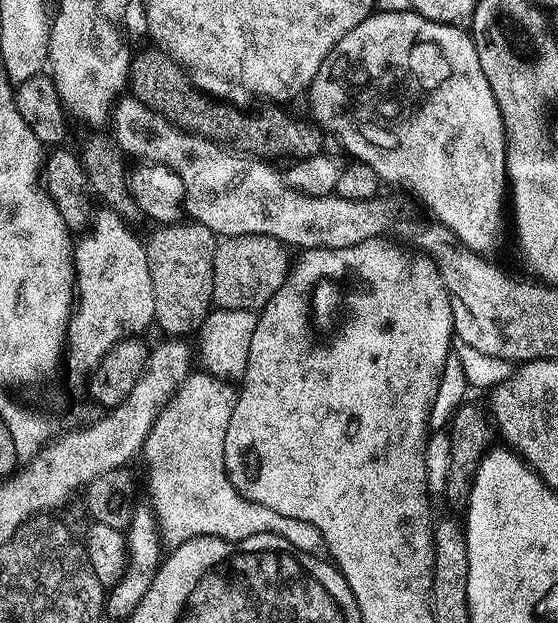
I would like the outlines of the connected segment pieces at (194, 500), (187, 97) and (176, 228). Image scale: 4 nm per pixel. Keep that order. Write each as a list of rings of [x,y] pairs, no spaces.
[[[196,370],[176,385],[160,413],[156,415],[156,421],[148,432],[148,439],[143,441],[142,448],[144,464],[148,467],[148,496],[152,499],[150,511],[155,517],[161,545],[171,550],[194,536],[221,536],[223,540],[241,540],[254,534],[274,534],[286,538],[290,546],[306,554],[327,557],[328,544],[320,531],[310,526],[310,522],[286,518],[286,514],[278,514],[278,510],[270,510],[270,506],[250,502],[245,496],[238,494],[238,490],[230,482],[226,474],[224,451],[226,430],[230,426],[230,414],[234,414],[237,395],[237,389],[229,381],[219,380],[203,370]]]
[[[159,50],[152,52],[136,52],[132,57],[132,71],[130,73],[130,92],[150,110],[162,114],[174,125],[175,128],[181,128],[183,132],[190,132],[193,136],[201,136],[207,140],[212,140],[219,144],[221,148],[229,149],[237,154],[243,154],[253,158],[267,158],[269,161],[288,160],[295,162],[305,160],[311,156],[321,155],[320,147],[324,132],[311,119],[295,120],[292,116],[287,116],[283,112],[283,107],[268,106],[265,112],[260,112],[257,116],[251,116],[248,112],[243,112],[240,108],[235,108],[232,104],[219,104],[216,100],[211,100],[204,92],[199,92],[190,81],[187,80],[185,69],[177,64],[171,56],[165,55]]]
[[[177,222],[174,224],[165,224],[155,229],[157,232],[152,237],[147,237],[146,240],[146,258],[148,259],[148,269],[150,270],[150,286],[154,292],[154,324],[155,327],[160,327],[165,337],[168,338],[188,338],[188,335],[199,333],[200,327],[204,319],[208,317],[208,313],[213,311],[214,305],[212,302],[212,259],[214,258],[214,250],[218,243],[216,233],[212,232],[206,226],[195,222]]]

